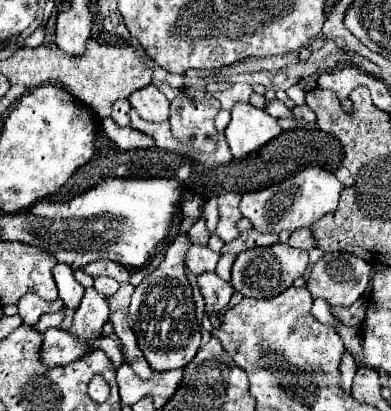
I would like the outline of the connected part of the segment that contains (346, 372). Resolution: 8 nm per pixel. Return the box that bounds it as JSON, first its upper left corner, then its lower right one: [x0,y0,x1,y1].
[339,349,357,391]

